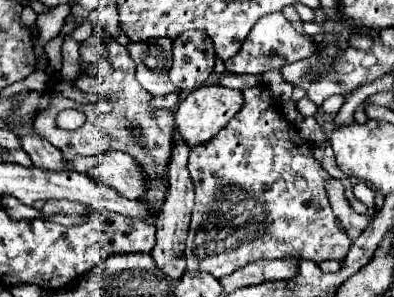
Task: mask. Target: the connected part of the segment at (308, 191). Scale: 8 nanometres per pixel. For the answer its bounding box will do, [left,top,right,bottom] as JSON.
[186,86,350,278]

